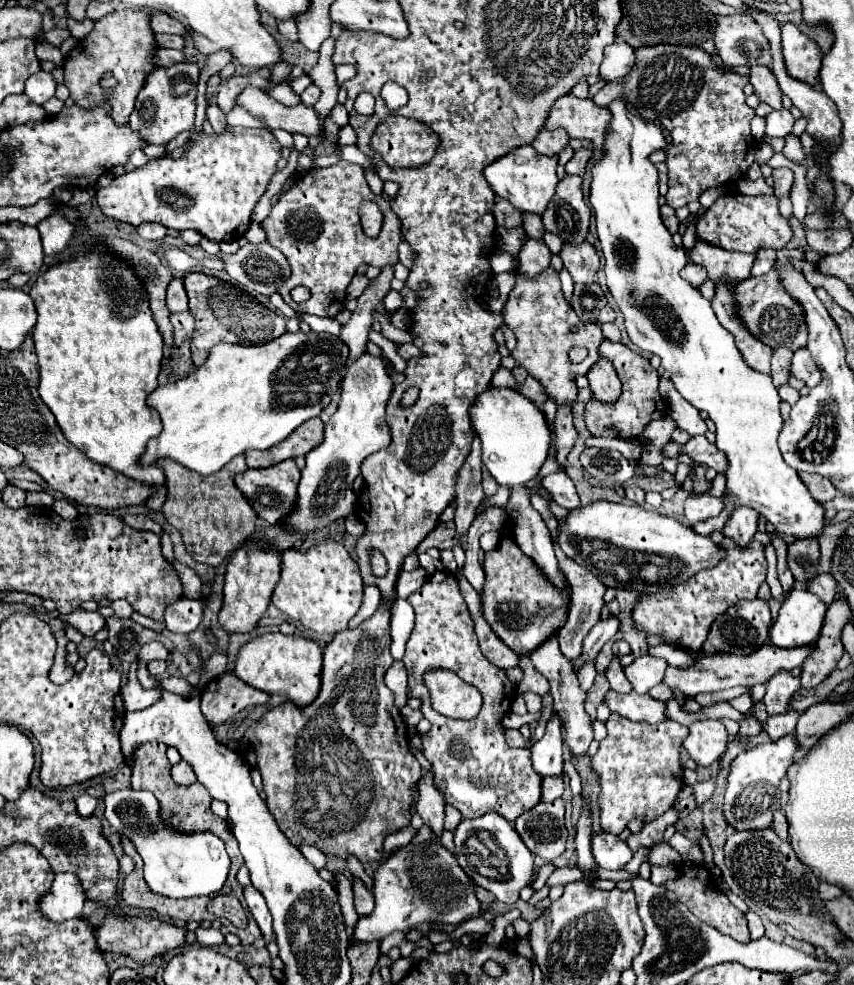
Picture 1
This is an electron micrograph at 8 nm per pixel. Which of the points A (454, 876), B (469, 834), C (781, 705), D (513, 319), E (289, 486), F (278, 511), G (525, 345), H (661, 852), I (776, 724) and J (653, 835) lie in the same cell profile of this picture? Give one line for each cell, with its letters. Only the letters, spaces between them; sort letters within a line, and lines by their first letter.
A
B
C
D G
E F
H
I
J

